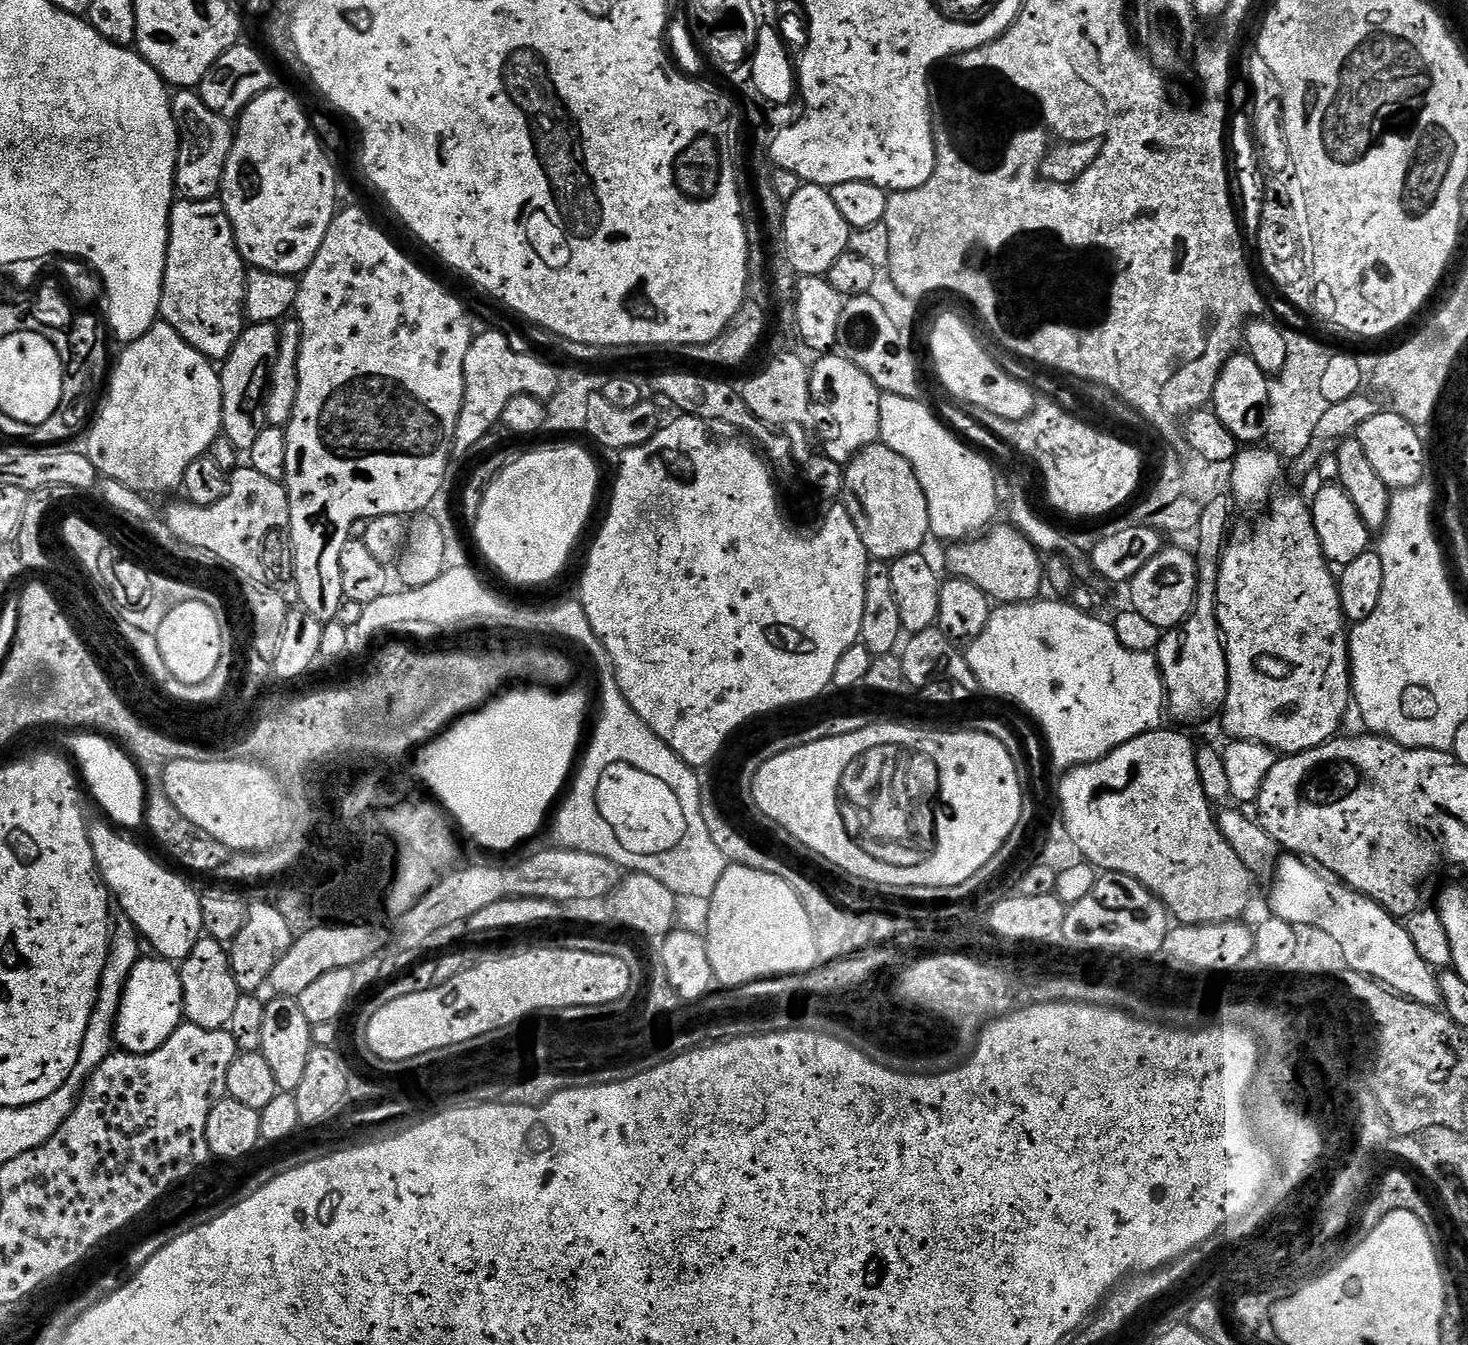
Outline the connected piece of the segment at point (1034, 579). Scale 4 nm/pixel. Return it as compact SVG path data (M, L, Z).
M1011 526L995 528L993 527L991 531L981 535L979 538L953 543L949 547L952 549L948 552L948 568L952 571L949 573L953 577L965 580L966 582L974 582L974 586L978 586L978 590L985 592L988 595L988 599L997 605L1023 604L1027 601L1037 599L1045 587L1044 560L1041 553L1037 552L1036 547L1022 533L1016 531L1015 528Z

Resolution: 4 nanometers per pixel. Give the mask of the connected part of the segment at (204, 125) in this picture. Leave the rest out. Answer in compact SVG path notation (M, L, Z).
M177 91L171 97L171 101L174 122L180 135L180 149L176 163L176 192L185 200L217 199L226 162L232 149L233 125L218 114L214 114L214 110L210 110L210 106L202 102L199 91Z

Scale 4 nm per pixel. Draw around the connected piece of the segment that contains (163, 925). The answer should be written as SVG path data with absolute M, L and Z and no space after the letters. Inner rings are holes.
M93 823L88 830L88 841L92 844L92 853L96 859L96 871L100 879L106 885L107 891L111 893L120 903L119 911L130 918L132 925L141 937L153 948L155 955L161 960L182 962L194 950L194 946L205 935L203 926L201 893L196 893L186 881L180 876L175 876L168 868L163 868L150 853L144 848L139 848L132 840L127 840L111 823Z

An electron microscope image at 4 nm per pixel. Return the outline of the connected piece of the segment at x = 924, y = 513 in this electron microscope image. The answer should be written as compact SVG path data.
M877 442L863 448L843 465L843 469L842 503L850 518L854 518L858 538L862 538L862 546L866 546L869 557L891 562L921 551L925 547L924 539L930 536L930 510L914 466L910 466L902 454L894 454L890 446Z

